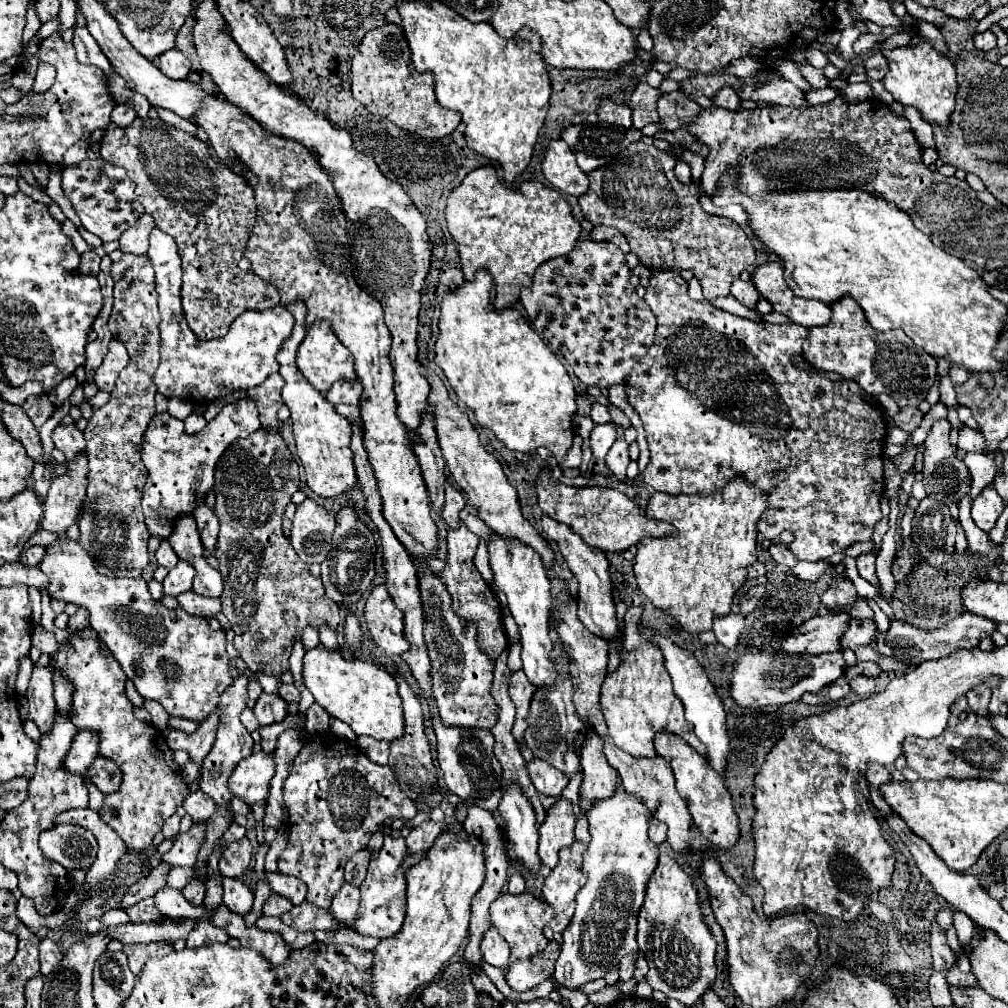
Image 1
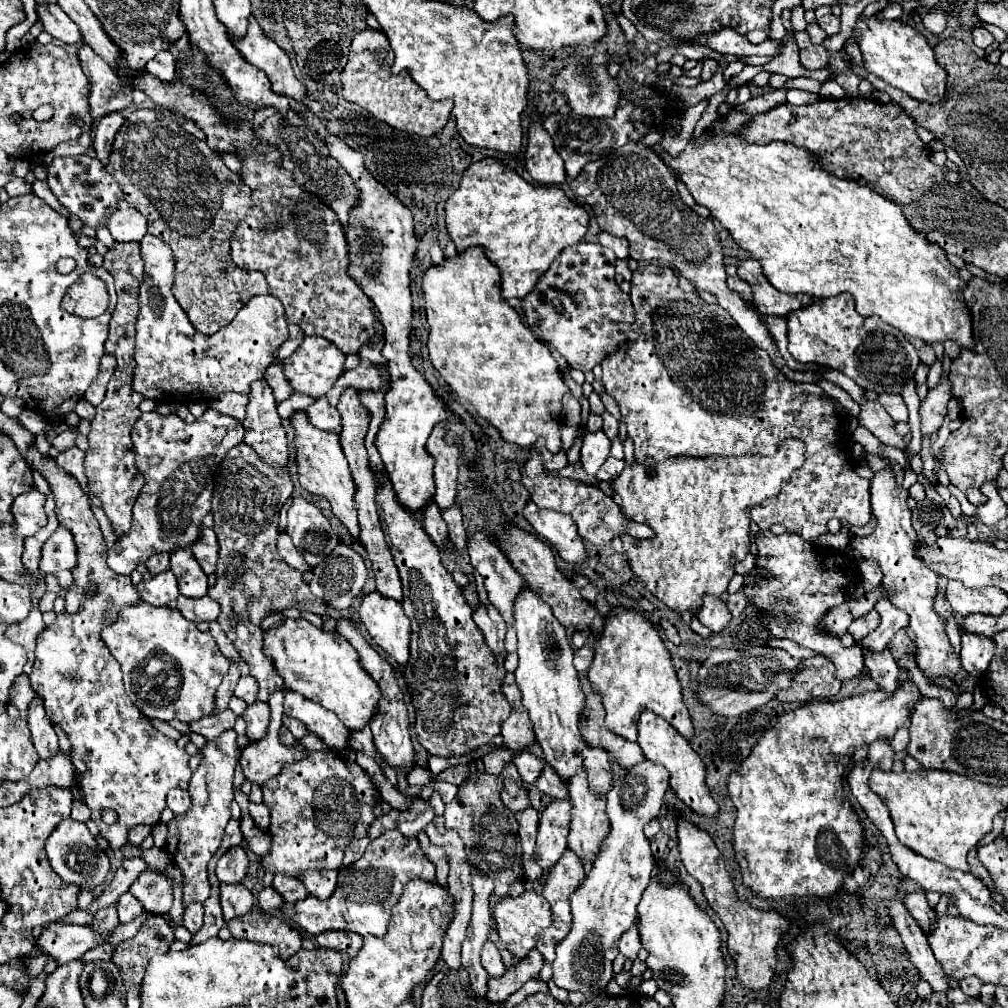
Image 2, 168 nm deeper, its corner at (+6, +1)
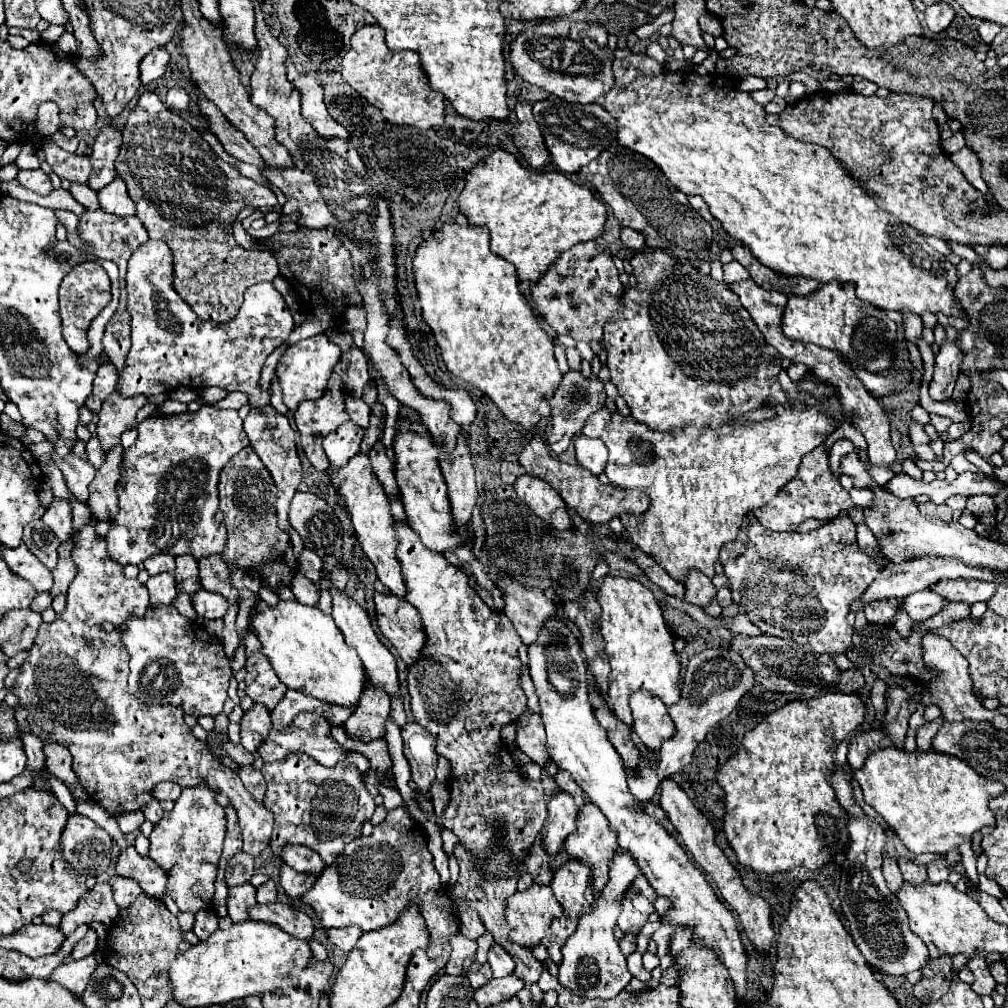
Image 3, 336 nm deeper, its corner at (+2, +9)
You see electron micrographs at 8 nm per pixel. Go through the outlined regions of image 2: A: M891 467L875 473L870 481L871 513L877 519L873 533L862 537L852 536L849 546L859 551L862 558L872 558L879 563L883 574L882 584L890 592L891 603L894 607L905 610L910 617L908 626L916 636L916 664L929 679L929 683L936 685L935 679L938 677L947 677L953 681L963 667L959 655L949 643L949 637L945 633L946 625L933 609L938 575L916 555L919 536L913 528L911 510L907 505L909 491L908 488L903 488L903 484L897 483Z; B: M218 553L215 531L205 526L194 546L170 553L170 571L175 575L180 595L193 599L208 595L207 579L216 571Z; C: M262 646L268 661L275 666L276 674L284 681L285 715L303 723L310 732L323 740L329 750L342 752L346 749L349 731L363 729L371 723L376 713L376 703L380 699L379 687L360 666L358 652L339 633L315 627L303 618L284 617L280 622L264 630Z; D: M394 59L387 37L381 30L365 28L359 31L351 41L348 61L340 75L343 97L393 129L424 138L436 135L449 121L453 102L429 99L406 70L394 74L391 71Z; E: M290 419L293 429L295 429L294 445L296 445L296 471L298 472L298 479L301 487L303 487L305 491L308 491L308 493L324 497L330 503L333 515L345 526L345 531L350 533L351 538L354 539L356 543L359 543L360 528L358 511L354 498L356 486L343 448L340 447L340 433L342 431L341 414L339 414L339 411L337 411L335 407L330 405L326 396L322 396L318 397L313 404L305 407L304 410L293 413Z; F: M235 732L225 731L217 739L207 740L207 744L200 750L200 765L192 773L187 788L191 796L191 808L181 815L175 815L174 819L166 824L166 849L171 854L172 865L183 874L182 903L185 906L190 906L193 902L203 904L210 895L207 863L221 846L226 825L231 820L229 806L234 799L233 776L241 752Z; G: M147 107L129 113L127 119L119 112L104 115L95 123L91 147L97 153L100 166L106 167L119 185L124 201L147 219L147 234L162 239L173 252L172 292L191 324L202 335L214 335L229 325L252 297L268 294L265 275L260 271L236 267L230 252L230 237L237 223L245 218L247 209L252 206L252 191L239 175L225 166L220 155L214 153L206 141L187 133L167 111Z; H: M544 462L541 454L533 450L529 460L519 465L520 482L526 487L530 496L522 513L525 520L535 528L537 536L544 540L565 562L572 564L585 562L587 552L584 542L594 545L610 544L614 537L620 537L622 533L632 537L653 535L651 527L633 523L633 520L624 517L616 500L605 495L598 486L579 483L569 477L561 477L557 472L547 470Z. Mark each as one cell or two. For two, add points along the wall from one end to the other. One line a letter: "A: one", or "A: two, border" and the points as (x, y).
A: one
B: two, border (189, 548), (194, 559), (207, 576)
C: two, border (285, 691), (288, 689), (299, 692), (305, 698), (330, 710), (349, 730)
D: one
E: two, border (304, 410), (306, 418), (312, 424), (323, 430), (339, 434)
F: one
G: two, border (125, 119), (114, 135), (106, 168)
H: two, border (529, 500), (537, 506), (567, 513), (584, 541)

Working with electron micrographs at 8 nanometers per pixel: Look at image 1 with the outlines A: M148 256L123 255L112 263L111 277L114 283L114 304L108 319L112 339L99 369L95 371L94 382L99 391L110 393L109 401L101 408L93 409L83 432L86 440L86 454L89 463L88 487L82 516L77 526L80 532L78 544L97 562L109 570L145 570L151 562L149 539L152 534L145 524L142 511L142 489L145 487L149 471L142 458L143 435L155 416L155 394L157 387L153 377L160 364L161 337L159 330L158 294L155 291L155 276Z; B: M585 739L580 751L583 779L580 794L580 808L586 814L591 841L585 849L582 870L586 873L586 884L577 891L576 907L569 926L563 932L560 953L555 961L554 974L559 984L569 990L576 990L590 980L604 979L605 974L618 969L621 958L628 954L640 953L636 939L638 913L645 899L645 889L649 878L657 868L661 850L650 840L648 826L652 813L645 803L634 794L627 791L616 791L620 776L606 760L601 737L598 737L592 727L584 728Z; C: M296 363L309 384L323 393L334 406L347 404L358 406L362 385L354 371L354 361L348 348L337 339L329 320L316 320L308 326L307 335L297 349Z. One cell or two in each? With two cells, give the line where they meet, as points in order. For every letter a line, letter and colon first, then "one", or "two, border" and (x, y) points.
A: two, border (112, 337), (116, 337), (124, 345), (129, 360), (116, 377), (110, 393)
B: two, border (615, 790), (613, 795), (598, 799), (586, 813)
C: two, border (356, 379), (349, 381), (337, 380), (323, 394)

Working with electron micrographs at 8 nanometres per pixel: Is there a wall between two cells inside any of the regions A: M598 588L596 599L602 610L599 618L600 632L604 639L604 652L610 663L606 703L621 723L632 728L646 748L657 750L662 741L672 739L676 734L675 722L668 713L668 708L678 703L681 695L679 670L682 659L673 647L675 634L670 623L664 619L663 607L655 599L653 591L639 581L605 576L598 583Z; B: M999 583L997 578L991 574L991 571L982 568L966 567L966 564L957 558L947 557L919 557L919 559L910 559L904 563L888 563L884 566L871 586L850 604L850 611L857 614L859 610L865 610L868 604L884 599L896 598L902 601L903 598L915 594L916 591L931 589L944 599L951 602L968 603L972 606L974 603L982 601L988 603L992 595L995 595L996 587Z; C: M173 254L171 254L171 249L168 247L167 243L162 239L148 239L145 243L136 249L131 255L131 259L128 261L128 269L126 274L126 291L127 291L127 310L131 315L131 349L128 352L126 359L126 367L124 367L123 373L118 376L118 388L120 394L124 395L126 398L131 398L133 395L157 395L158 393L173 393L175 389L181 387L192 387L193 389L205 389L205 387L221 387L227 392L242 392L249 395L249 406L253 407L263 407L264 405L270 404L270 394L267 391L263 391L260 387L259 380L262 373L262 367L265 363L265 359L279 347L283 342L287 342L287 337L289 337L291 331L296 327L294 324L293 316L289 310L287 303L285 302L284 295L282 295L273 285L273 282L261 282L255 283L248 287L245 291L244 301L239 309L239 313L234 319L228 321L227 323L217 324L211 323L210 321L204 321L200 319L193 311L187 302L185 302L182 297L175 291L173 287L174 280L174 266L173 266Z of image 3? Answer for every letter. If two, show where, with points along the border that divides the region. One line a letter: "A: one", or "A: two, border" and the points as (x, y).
A: two, border (668, 707), (653, 692), (637, 690), (628, 699), (632, 727)
B: two, border (996, 582), (976, 578), (945, 577), (939, 579), (930, 588)
C: one

